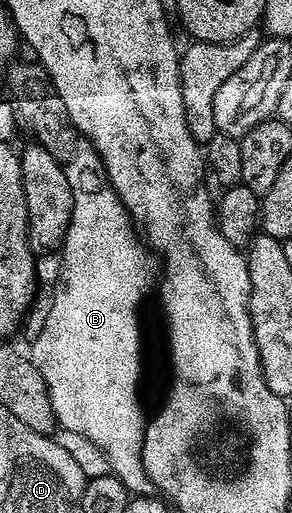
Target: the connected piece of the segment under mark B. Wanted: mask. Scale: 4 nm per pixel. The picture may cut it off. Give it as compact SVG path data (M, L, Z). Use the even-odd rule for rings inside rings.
M79 143L64 168L68 187L72 187L72 219L60 250L62 282L54 293L46 326L39 331L34 346L28 349L28 356L40 375L44 375L55 422L96 443L111 461L113 476L124 483L126 490L134 495L146 495L152 489L142 462L142 434L146 431L148 413L142 410L138 384L142 381L142 296L146 293L148 249L140 243L130 214L110 186L106 169L93 145Z

